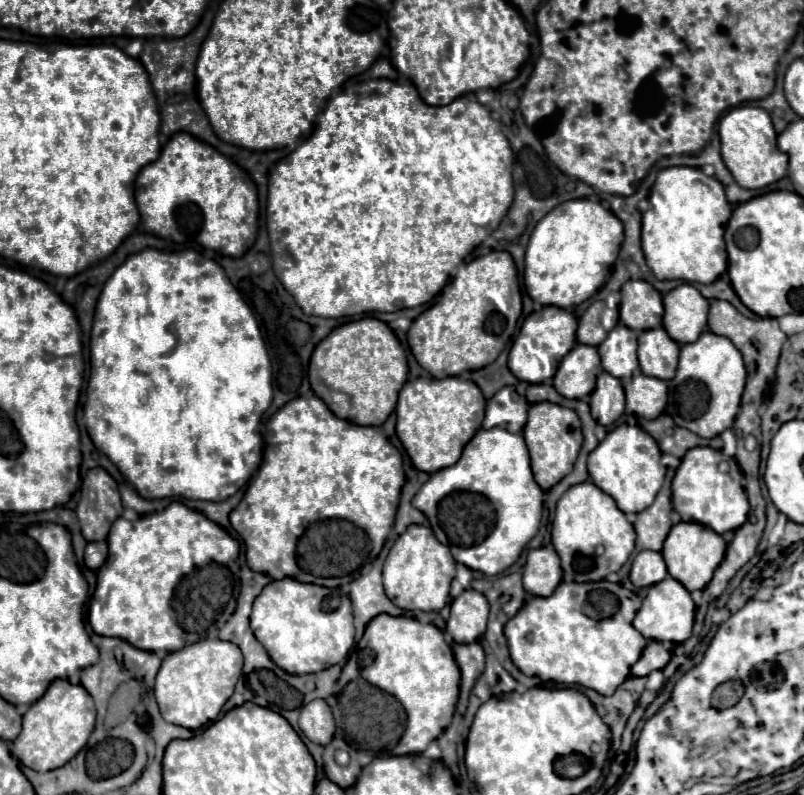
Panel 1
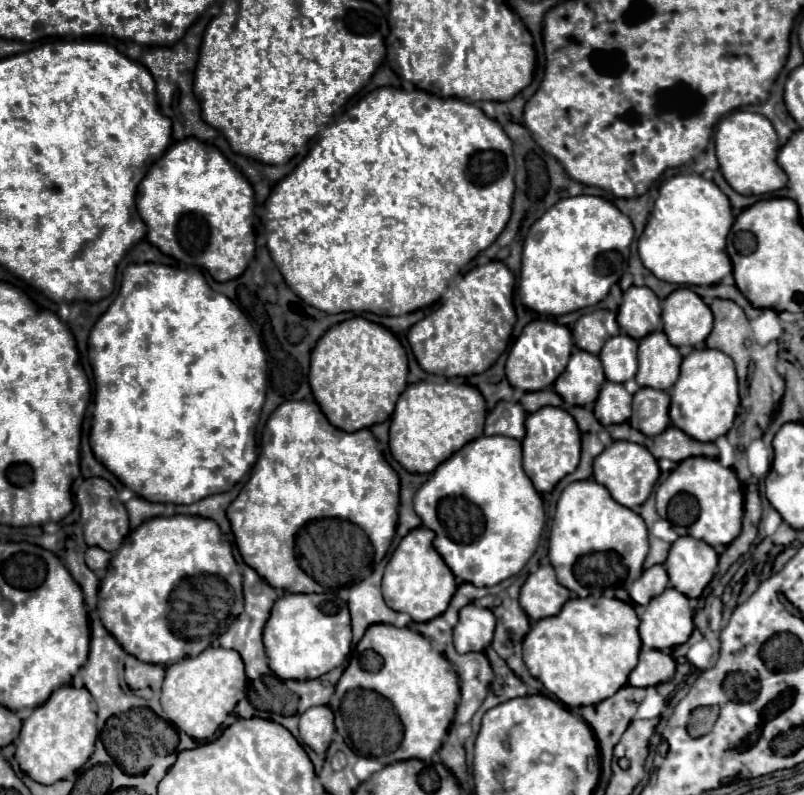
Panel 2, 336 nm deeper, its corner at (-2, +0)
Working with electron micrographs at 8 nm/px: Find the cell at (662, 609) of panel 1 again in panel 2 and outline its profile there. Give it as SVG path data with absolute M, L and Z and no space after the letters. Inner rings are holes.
M666 588L644 608L638 630L646 648L666 650L688 642L694 630L694 614L688 598L676 588Z

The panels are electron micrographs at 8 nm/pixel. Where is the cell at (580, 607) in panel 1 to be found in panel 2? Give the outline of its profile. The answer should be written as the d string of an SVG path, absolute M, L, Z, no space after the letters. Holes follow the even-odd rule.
M590 594L585 598L573 595L562 606L560 614L534 622L534 626L524 638L522 648L524 648L524 664L528 672L534 678L538 678L546 686L546 690L554 694L560 702L564 702L570 708L578 708L578 706L602 702L610 698L610 694L616 694L628 682L630 670L638 664L640 646L642 642L638 636L638 616L634 608L618 598Z

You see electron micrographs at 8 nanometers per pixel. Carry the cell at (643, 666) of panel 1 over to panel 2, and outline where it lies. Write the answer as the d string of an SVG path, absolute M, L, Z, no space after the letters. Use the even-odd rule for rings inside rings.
M644 648L640 652L640 662L638 666L630 672L628 684L630 686L656 686L660 682L666 682L674 676L676 664L672 660L670 654L662 652L662 650L652 650L652 648Z

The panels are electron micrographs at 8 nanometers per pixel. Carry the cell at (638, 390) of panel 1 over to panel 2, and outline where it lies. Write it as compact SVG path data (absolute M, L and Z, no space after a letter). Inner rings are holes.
M640 388L633 396L632 427L646 436L660 434L668 424L670 396L666 390L656 388Z

